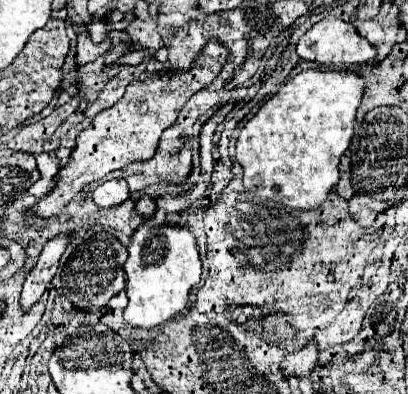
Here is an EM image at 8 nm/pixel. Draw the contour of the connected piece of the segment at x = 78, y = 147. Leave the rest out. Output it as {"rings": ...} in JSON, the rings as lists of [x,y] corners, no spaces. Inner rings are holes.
{"rings":[[[211,39],[205,43],[201,53],[197,55],[191,69],[187,69],[187,71],[171,71],[169,69],[163,73],[155,71],[155,73],[147,73],[141,81],[129,83],[125,89],[125,95],[113,107],[97,113],[95,119],[91,121],[91,125],[79,133],[67,165],[61,167],[61,171],[57,173],[59,183],[53,187],[53,191],[45,199],[37,201],[31,207],[31,213],[39,215],[39,217],[51,217],[55,213],[61,213],[61,209],[85,185],[89,185],[93,181],[101,181],[107,173],[111,173],[115,169],[123,169],[127,163],[151,159],[155,155],[161,133],[175,123],[185,101],[193,93],[207,87],[219,75],[227,57],[229,57],[227,47],[221,45],[219,41]]]}

